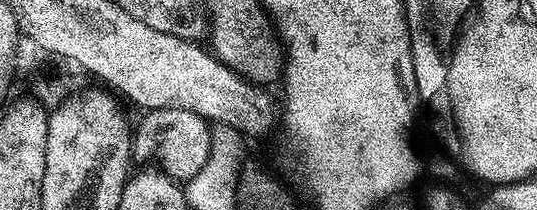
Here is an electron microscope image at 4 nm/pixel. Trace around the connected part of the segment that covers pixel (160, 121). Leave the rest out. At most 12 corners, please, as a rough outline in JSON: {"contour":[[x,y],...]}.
{"contour":[[150,109],[132,156],[157,156],[178,183],[211,155],[210,122],[182,109]]}

